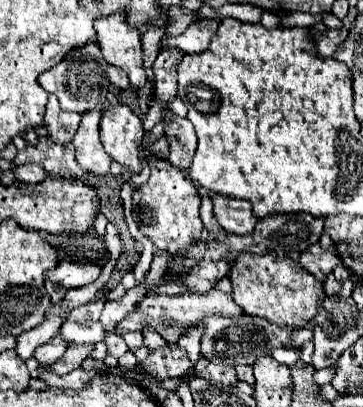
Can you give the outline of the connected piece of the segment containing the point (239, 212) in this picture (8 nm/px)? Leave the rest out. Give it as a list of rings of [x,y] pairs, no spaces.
[[[209,193],[209,199],[213,201],[215,219],[225,231],[235,235],[249,235],[255,229],[257,219],[251,213],[251,203],[221,193]]]

